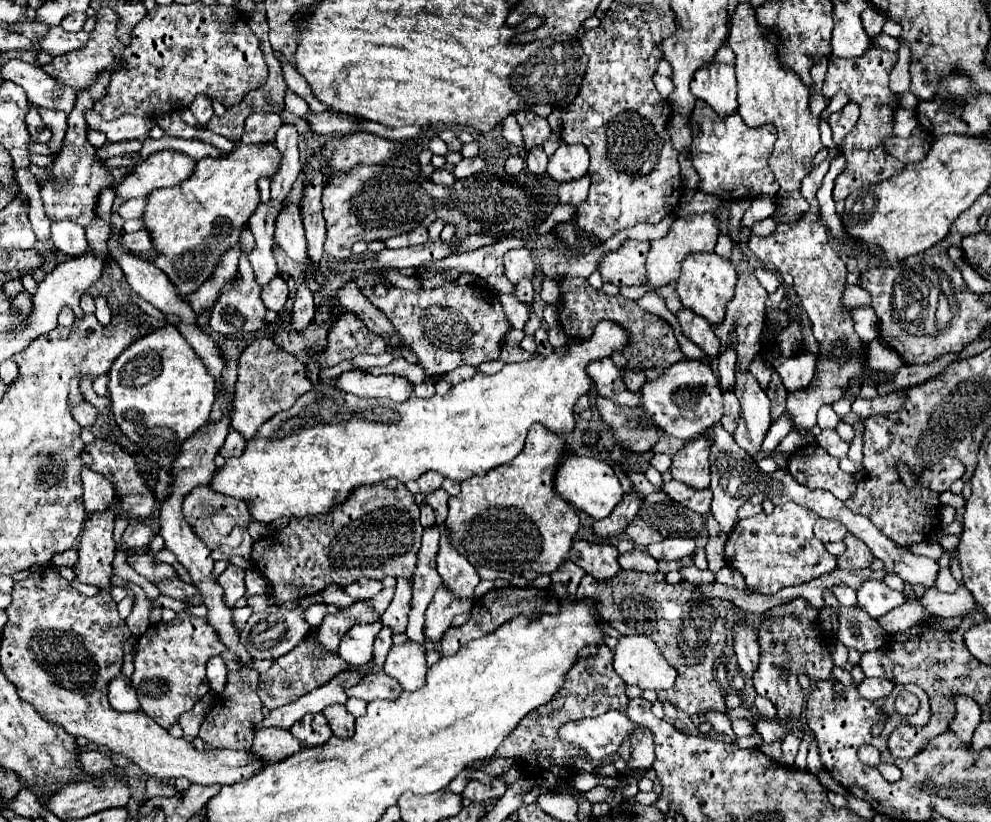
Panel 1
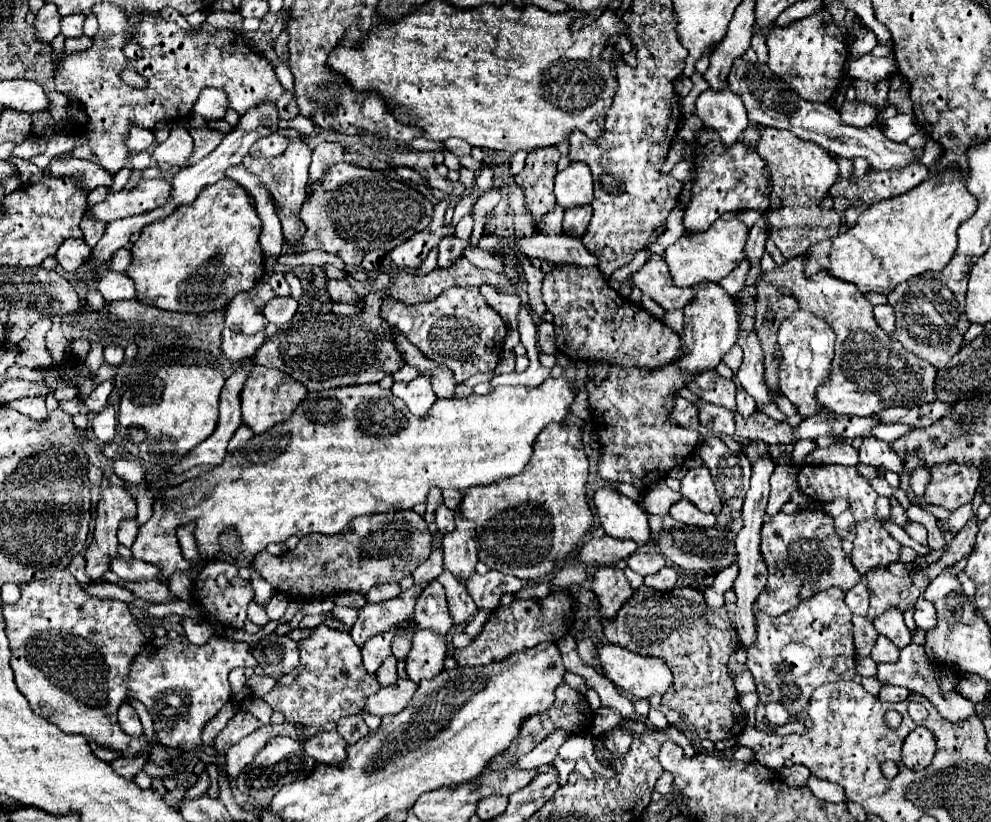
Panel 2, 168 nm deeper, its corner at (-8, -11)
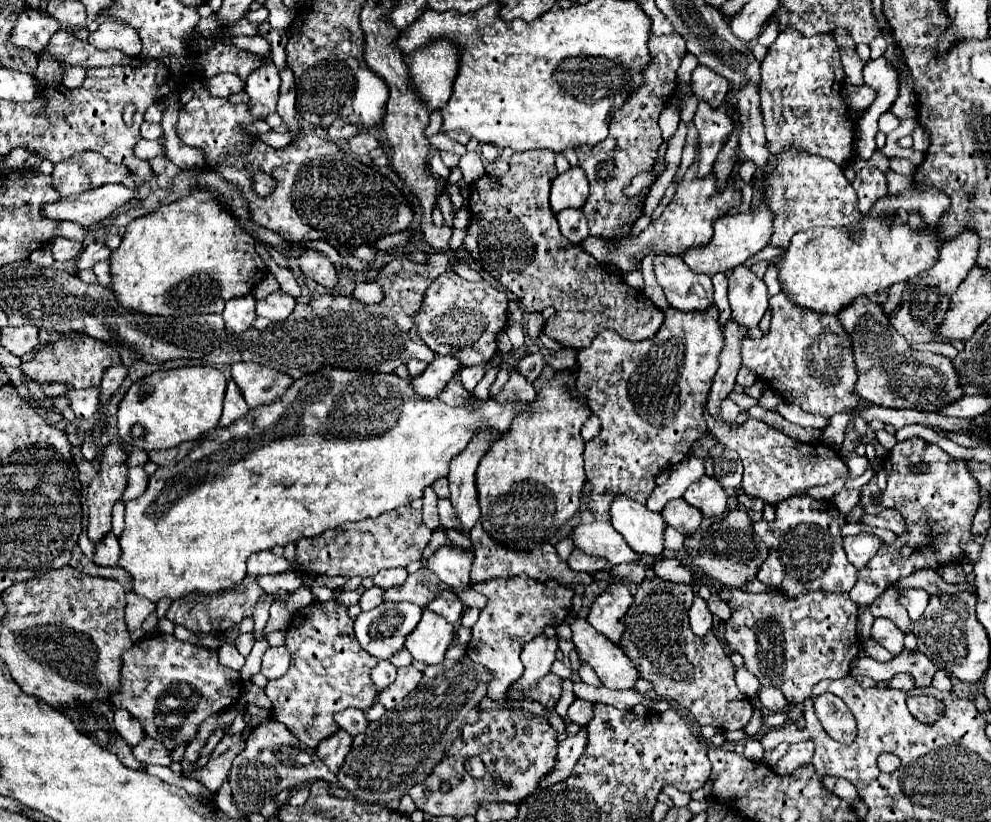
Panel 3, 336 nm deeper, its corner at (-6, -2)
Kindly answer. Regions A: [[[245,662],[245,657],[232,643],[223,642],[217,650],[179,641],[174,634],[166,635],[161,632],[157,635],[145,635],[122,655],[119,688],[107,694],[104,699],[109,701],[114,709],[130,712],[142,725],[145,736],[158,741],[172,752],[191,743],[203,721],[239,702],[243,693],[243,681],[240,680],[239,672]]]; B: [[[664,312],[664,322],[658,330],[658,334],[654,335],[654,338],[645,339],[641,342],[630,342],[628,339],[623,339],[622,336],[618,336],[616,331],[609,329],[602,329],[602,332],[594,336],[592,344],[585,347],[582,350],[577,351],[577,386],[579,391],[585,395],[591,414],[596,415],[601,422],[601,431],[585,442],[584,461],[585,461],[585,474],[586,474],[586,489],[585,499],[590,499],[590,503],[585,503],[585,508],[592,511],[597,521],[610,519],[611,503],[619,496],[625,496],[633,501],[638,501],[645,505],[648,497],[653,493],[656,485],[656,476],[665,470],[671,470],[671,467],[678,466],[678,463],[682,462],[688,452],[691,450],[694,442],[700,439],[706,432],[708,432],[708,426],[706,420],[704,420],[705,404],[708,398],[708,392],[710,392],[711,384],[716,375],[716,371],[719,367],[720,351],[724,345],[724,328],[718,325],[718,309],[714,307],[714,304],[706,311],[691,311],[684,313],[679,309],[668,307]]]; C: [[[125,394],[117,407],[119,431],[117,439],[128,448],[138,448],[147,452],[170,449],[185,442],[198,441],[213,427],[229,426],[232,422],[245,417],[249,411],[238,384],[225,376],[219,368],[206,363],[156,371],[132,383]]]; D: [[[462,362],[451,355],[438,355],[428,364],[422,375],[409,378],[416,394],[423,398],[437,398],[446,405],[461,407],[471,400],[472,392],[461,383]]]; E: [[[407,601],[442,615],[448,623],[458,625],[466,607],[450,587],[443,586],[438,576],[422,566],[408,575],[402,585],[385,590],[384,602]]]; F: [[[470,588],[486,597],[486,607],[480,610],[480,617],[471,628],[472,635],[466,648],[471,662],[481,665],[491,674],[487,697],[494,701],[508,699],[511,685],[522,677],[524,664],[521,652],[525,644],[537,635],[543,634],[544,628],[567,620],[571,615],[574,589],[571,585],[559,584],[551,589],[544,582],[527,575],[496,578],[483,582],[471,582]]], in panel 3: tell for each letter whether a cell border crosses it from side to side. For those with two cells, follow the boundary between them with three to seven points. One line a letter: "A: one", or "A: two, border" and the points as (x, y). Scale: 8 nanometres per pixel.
A: two, border (217, 650), (217, 660), (222, 665), (239, 671)
B: one
C: two, border (228, 378), (222, 399), (222, 409), (218, 419), (219, 425)
D: two, border (458, 374), (446, 384), (437, 398)
E: two, border (450, 591), (440, 590), (425, 607)
F: one

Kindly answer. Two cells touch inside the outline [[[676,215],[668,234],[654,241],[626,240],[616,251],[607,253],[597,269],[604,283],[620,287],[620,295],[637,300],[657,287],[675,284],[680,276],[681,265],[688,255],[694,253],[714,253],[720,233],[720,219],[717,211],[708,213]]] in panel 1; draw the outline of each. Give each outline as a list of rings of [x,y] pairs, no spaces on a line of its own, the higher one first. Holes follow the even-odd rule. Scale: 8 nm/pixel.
[[[708,211],[708,213],[680,214],[676,215],[668,234],[665,237],[651,241],[651,248],[646,258],[647,283],[642,286],[623,286],[620,287],[620,295],[628,299],[637,300],[644,294],[657,287],[675,284],[680,276],[681,265],[688,255],[694,253],[714,253],[720,233],[720,219],[717,211]]]
[[[626,240],[616,251],[607,253],[597,269],[604,283],[617,287],[642,286],[647,283],[646,258],[649,241]]]

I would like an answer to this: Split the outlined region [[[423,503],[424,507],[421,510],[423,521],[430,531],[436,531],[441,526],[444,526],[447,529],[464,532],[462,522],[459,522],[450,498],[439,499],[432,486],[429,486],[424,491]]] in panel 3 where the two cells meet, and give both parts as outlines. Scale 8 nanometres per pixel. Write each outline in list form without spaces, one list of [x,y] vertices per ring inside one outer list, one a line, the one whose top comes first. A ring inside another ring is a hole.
[[[432,486],[426,488],[423,495],[424,507],[421,512],[423,513],[424,524],[428,527],[428,529],[430,529],[430,531],[436,531],[441,527],[437,501],[439,501],[439,497],[437,497],[436,493],[434,493]]]
[[[443,498],[437,501],[437,509],[439,512],[439,519],[441,526],[454,531],[464,532],[462,522],[459,522],[458,515],[455,514],[454,506],[450,502],[450,498]]]

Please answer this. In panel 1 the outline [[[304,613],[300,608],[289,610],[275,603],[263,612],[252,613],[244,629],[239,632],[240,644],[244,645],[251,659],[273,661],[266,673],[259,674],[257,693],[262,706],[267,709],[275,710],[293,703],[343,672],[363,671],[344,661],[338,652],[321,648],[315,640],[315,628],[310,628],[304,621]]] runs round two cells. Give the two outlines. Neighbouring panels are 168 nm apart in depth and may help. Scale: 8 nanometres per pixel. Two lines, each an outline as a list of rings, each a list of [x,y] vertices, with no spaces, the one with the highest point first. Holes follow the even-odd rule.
[[[276,603],[263,612],[252,613],[244,629],[239,632],[240,644],[244,645],[245,652],[249,653],[251,659],[268,659],[274,662],[295,649],[311,631],[310,625],[304,621],[304,613],[300,608],[289,610]]]
[[[311,628],[309,634],[304,637],[303,641],[300,641],[295,649],[274,660],[266,673],[259,674],[257,693],[262,701],[262,706],[270,710],[279,709],[283,705],[288,705],[288,703],[300,699],[310,691],[318,689],[343,672],[356,671],[362,673],[362,668],[347,663],[338,652],[330,652],[321,648],[315,640],[314,632],[315,628]]]

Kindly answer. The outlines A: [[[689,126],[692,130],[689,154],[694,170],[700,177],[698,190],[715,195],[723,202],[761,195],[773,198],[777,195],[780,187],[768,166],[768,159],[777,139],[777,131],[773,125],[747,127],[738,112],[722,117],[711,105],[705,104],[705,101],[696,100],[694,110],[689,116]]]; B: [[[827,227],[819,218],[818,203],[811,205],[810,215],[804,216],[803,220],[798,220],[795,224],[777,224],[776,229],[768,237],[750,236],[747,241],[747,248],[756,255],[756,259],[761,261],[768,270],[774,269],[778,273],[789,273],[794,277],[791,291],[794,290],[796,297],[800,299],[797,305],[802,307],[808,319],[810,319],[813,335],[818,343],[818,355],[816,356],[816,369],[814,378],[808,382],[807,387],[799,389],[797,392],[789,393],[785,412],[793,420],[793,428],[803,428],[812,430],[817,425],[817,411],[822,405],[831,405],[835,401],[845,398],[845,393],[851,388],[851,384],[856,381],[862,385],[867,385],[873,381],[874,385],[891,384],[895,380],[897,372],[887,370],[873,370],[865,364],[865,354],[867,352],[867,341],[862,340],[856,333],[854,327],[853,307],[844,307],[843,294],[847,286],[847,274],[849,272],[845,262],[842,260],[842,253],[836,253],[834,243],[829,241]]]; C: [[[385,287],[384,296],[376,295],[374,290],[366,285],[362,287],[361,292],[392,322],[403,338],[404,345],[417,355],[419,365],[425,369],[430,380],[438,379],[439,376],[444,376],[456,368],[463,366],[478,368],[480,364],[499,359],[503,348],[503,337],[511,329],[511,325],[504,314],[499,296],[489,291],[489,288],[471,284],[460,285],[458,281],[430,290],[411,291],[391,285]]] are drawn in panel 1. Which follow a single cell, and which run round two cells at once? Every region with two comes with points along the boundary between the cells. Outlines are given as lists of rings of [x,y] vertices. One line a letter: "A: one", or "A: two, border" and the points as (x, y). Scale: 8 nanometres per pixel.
A: one
B: one
C: one

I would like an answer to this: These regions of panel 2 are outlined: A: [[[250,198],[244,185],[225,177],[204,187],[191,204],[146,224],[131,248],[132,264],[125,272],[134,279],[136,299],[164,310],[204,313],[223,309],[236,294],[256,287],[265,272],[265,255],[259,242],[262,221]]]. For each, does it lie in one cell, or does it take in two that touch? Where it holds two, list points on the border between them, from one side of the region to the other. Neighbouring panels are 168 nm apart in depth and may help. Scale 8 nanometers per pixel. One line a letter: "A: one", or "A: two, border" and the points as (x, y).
A: one

